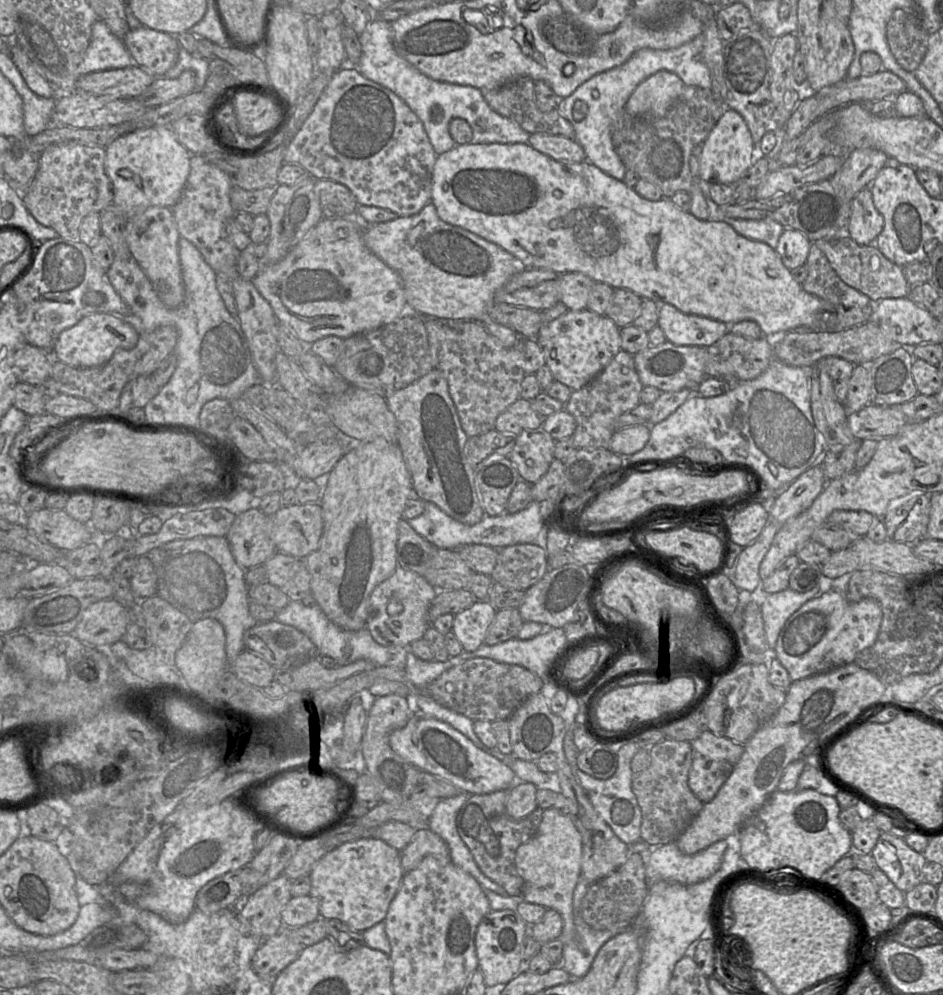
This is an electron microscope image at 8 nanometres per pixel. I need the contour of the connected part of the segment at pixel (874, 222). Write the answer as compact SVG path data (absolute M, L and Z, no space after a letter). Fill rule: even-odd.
M869 187L859 191L850 202L847 237L859 245L870 245L883 229L883 216L876 210Z

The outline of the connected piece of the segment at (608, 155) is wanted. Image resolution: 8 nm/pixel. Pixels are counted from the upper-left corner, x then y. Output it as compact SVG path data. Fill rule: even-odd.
M699 35L692 41L674 49L655 50L643 48L634 53L624 64L595 75L580 85L570 96L559 99L557 111L573 127L575 138L584 150L586 160L610 177L622 181L627 168L617 155L612 144L612 128L617 117L624 111L625 105L637 86L659 71L676 74L686 86L696 86L710 90L711 75L702 60L704 37ZM576 101L584 101L588 114L583 121L575 121L572 114Z

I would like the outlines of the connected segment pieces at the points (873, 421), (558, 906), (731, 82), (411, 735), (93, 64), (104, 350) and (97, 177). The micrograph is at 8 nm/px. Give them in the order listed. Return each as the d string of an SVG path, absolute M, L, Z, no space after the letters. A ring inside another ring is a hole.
M869 403L858 411L848 413L847 423L855 439L879 441L894 436L909 421L896 408Z
M553 807L543 810L542 820L536 834L521 844L515 853L515 865L523 880L520 900L536 903L546 909L554 909L562 917L563 928L560 939L573 941L573 892L581 878L582 839L571 817L563 815Z
M754 26L738 32L730 40L723 42L724 105L728 109L735 110L743 117L756 147L766 133L774 132L780 134L783 132L792 115L787 111L778 110L771 98L770 78L773 41Z
M413 716L406 723L405 726L403 726L402 728L396 729L391 733L389 744L392 750L396 754L398 754L400 757L402 757L404 760L406 760L410 764L414 765L420 771L426 771L433 775L440 776L443 779L455 785L456 787L460 788L462 791L465 791L469 794L487 794L487 793L495 792L498 790L509 790L515 784L515 782L524 782L524 781L518 781L514 771L510 767L508 767L506 764L504 764L502 761L498 760L494 756L479 749L470 739L468 739L465 735L463 735L461 732L453 728L448 723L434 719L434 718L424 718L422 716Z
M97 19L92 26L90 44L79 65L79 75L131 65L136 64L123 40L115 36L104 21Z
M93 313L62 331L52 349L52 358L73 368L94 368L107 363L118 350L131 350L139 340L133 325L110 313Z
M55 144L47 147L40 154L39 168L34 180L25 193L23 202L33 217L43 226L54 229L58 235L71 241L79 241L79 228L85 216L100 212L113 204L113 190L104 168L106 151L99 146L82 144Z

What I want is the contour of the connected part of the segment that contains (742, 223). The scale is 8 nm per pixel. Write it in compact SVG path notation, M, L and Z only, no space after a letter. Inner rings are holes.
M725 219L737 233L755 241L766 243L776 248L782 232L783 225L772 219L747 220L747 219Z

